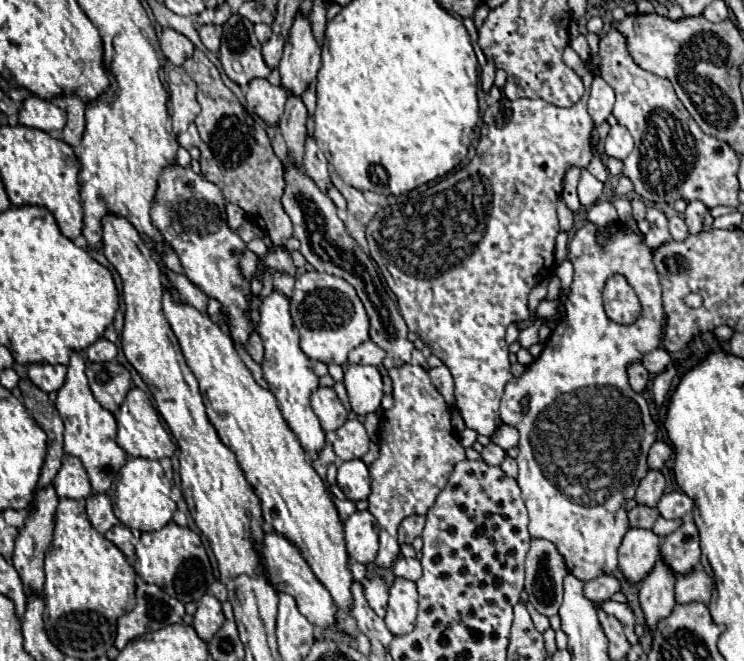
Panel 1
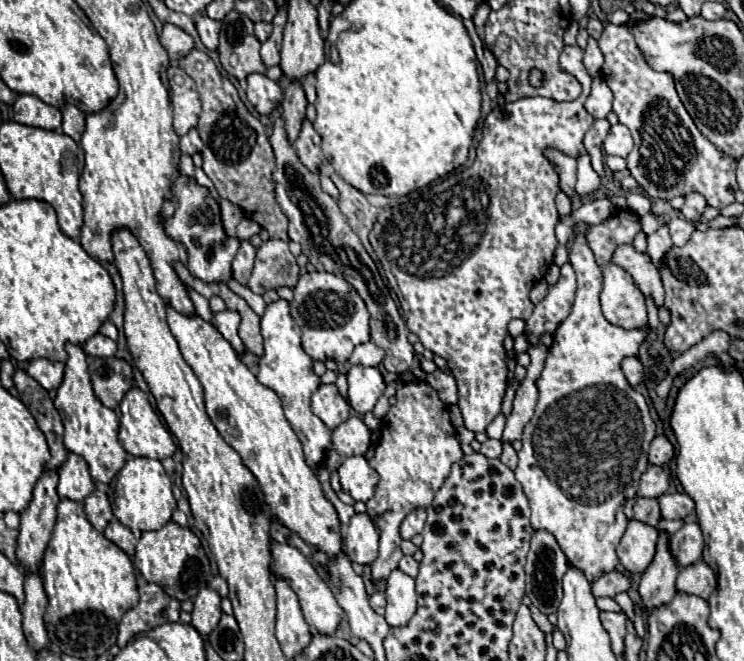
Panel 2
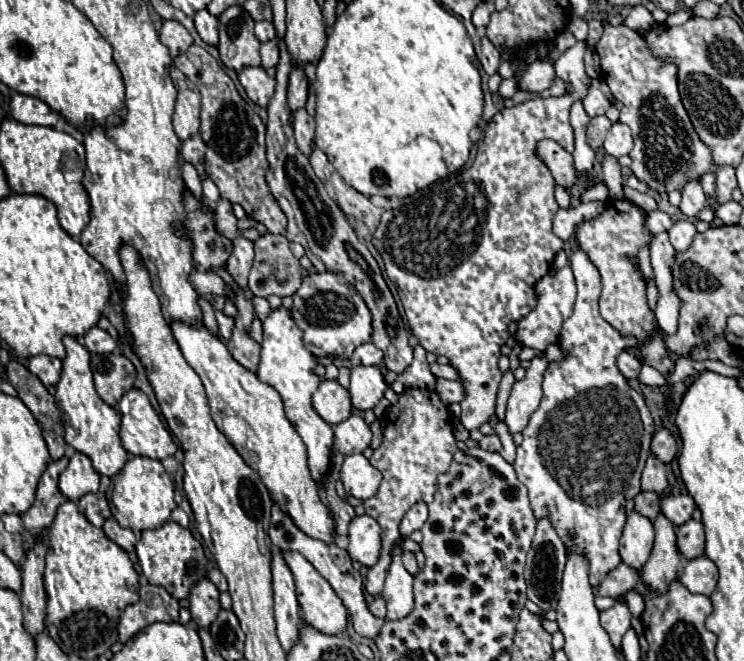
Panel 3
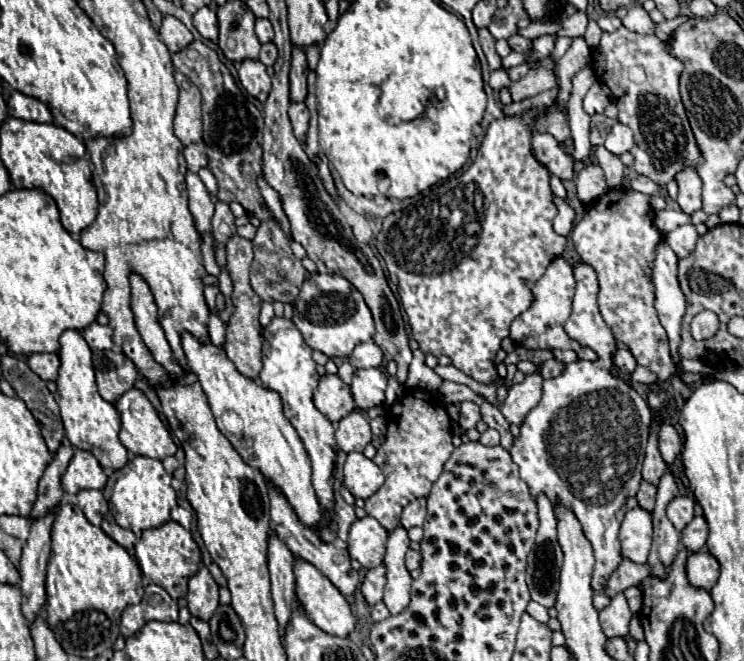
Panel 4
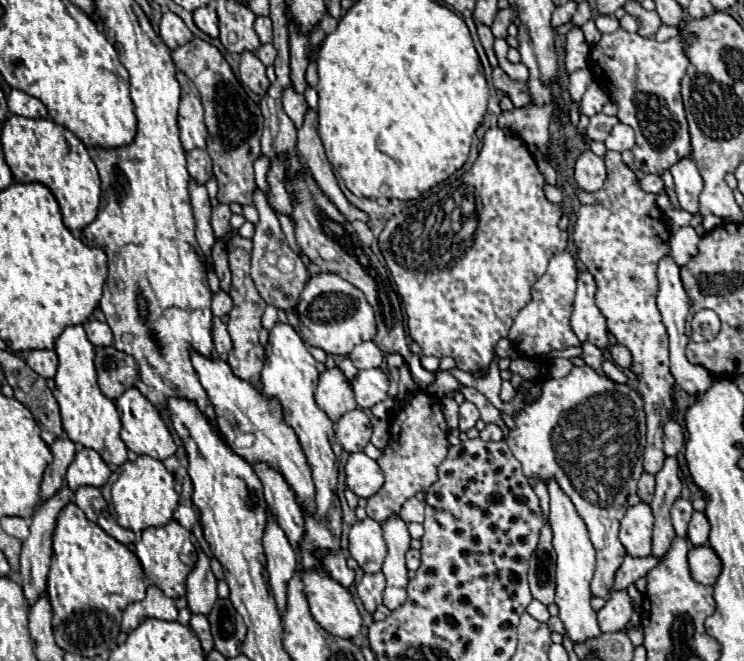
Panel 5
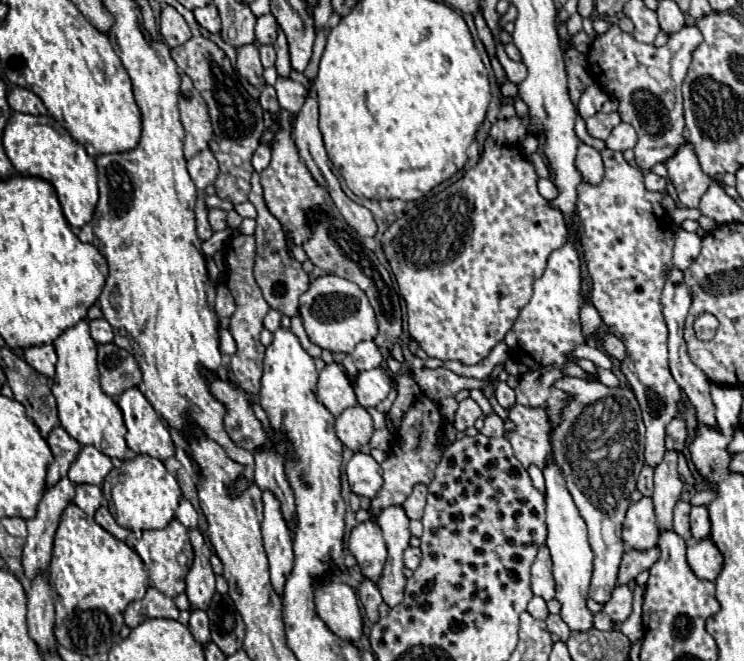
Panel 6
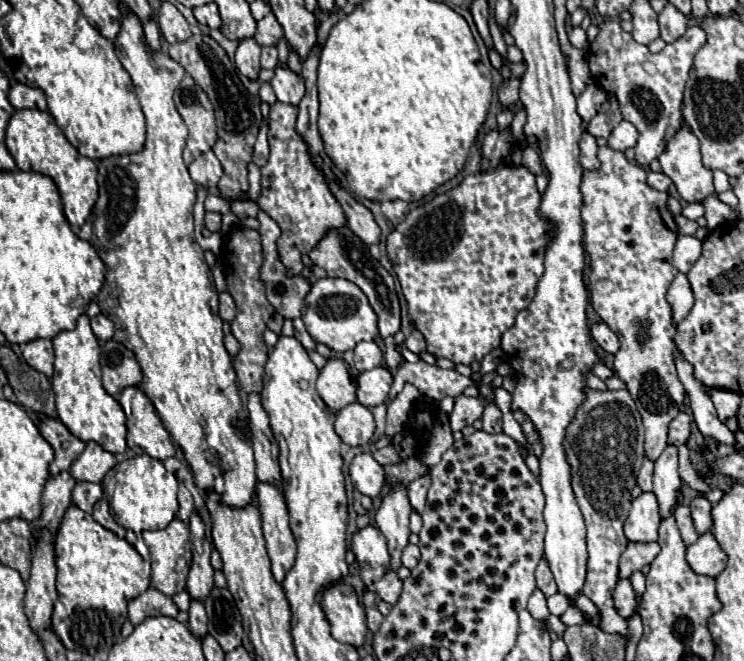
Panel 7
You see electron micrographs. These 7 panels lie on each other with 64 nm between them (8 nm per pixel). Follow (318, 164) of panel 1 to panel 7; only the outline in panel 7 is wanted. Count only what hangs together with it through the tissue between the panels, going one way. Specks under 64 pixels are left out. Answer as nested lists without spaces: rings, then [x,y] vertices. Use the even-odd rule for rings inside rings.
[[[276,66],[274,78],[270,80],[270,86],[280,102],[298,104],[304,96],[304,78],[296,72],[292,72],[288,66]]]

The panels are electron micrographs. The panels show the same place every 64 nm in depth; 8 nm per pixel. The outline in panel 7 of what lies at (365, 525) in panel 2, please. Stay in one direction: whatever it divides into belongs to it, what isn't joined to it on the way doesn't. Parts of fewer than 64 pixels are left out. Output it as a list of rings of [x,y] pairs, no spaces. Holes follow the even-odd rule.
[[[376,526],[358,530],[352,538],[352,552],[360,564],[360,576],[366,586],[380,580],[390,570],[390,554],[386,540]]]

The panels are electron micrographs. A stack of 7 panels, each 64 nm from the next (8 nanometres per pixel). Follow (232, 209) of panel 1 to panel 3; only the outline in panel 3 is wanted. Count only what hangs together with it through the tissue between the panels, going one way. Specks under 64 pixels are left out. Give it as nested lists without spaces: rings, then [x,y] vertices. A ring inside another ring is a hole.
[[[218,200],[216,210],[214,210],[214,226],[220,236],[224,238],[236,238],[238,228],[236,228],[236,216],[232,212],[232,204],[228,200]]]

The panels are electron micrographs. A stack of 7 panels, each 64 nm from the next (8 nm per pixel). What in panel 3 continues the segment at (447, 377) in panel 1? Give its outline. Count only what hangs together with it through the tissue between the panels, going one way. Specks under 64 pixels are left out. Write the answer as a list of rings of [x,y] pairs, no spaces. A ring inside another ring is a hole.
[[[444,378],[436,380],[436,392],[446,406],[452,402],[462,402],[466,396],[462,382],[456,382],[456,380],[452,382],[452,380],[444,380]]]

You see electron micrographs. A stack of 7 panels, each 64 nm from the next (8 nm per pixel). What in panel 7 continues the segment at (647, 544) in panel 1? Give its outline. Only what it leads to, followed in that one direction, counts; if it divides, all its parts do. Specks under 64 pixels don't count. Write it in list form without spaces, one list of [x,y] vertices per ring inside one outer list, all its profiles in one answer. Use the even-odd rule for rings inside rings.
[[[642,492],[632,500],[632,510],[624,522],[624,534],[630,542],[654,542],[660,524],[658,500],[652,492]]]

